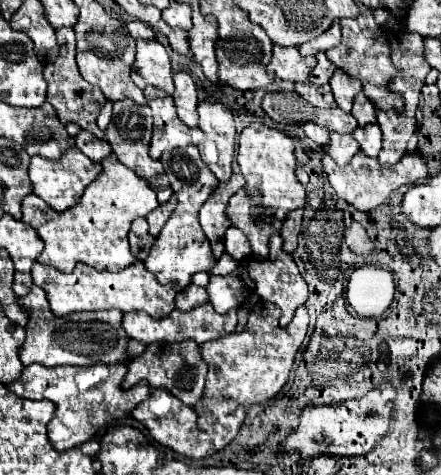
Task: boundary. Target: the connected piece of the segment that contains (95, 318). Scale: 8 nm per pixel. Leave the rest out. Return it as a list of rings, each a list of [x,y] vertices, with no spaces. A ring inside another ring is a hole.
[[[32,287],[26,297],[18,297],[18,307],[22,307],[28,315],[26,323],[26,341],[18,349],[18,355],[24,365],[40,363],[44,367],[58,365],[88,365],[88,363],[128,363],[126,341],[128,335],[122,331],[122,311],[118,309],[102,309],[102,311],[78,311],[64,317],[56,317],[50,313],[46,295],[40,287]],[[30,327],[34,335],[30,337]],[[90,353],[90,355],[86,355]]]

